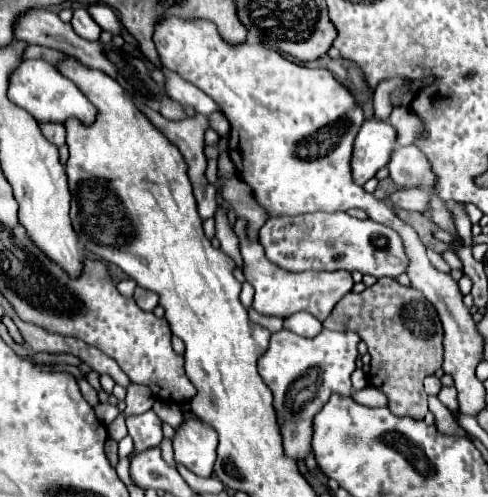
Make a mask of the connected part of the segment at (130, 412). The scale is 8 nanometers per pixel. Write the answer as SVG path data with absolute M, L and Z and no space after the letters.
M129 385L127 387L127 397L125 397L125 417L133 417L133 415L141 415L145 411L149 411L153 407L155 399L149 393L149 389L145 389L143 385Z

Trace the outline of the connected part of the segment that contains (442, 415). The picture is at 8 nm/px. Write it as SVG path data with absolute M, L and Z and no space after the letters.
M429 397L429 411L435 415L435 419L437 419L437 429L441 429L441 433L467 435L467 433L455 423L451 411L449 411L437 397Z

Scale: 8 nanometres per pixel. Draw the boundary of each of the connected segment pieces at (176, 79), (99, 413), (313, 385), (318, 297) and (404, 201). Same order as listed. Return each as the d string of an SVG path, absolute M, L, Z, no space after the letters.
M159 67L159 71L165 75L165 93L181 103L183 107L193 107L195 113L201 113L201 115L209 115L213 111L219 111L215 101L211 97L207 97L201 89L197 89L195 85L183 81L177 73L165 69L165 67Z
M99 403L97 406L94 407L94 410L97 418L100 421L105 422L105 425L111 423L120 414L120 411L115 405L106 403Z
M323 329L317 337L305 339L291 331L279 331L271 335L269 349L259 357L257 367L265 385L273 391L273 407L277 411L277 421L283 437L285 455L293 457L297 463L305 461L311 451L313 437L313 417L321 411L327 399L337 393L343 397L351 395L351 373L357 361L357 333L327 331Z
M241 219L235 221L233 229L235 229L235 235L241 241L241 257L245 261L245 267L243 267L245 279L255 289L253 309L257 313L287 319L293 313L307 311L313 317L317 317L319 321L325 321L325 317L329 317L329 313L341 301L341 297L345 297L351 291L351 287L353 287L351 273L345 273L345 271L331 271L331 273L329 271L303 271L303 273L287 271L283 267L273 265L265 257L261 245L257 241L255 243L247 241L247 237L245 237L245 223Z
M405 189L405 191L395 191L391 193L389 201L393 205L399 205L401 209L407 211L419 211L425 213L429 209L429 193L425 189Z

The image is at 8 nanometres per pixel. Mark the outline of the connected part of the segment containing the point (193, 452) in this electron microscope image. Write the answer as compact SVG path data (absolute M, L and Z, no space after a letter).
M199 419L183 421L181 429L175 433L173 451L175 461L185 465L199 477L211 477L217 449L217 433Z

